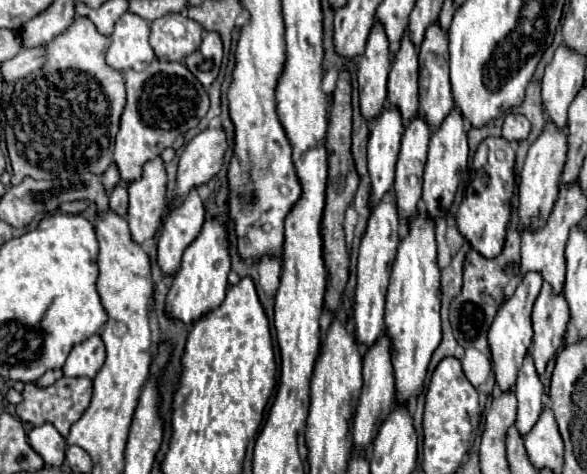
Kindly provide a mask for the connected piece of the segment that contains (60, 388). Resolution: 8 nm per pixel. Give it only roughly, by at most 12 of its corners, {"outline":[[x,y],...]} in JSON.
{"outline":[[59,378],[25,384],[17,414],[53,424],[61,436],[87,410],[89,378]]}

